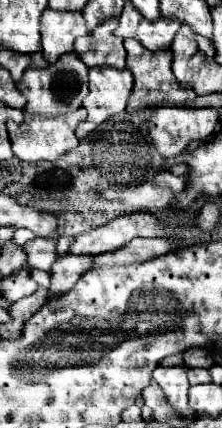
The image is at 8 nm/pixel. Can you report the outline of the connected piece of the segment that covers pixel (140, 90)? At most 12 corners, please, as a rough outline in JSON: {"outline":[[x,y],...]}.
{"outline":[[125,39],[133,107],[195,99],[171,75],[169,51]]}

